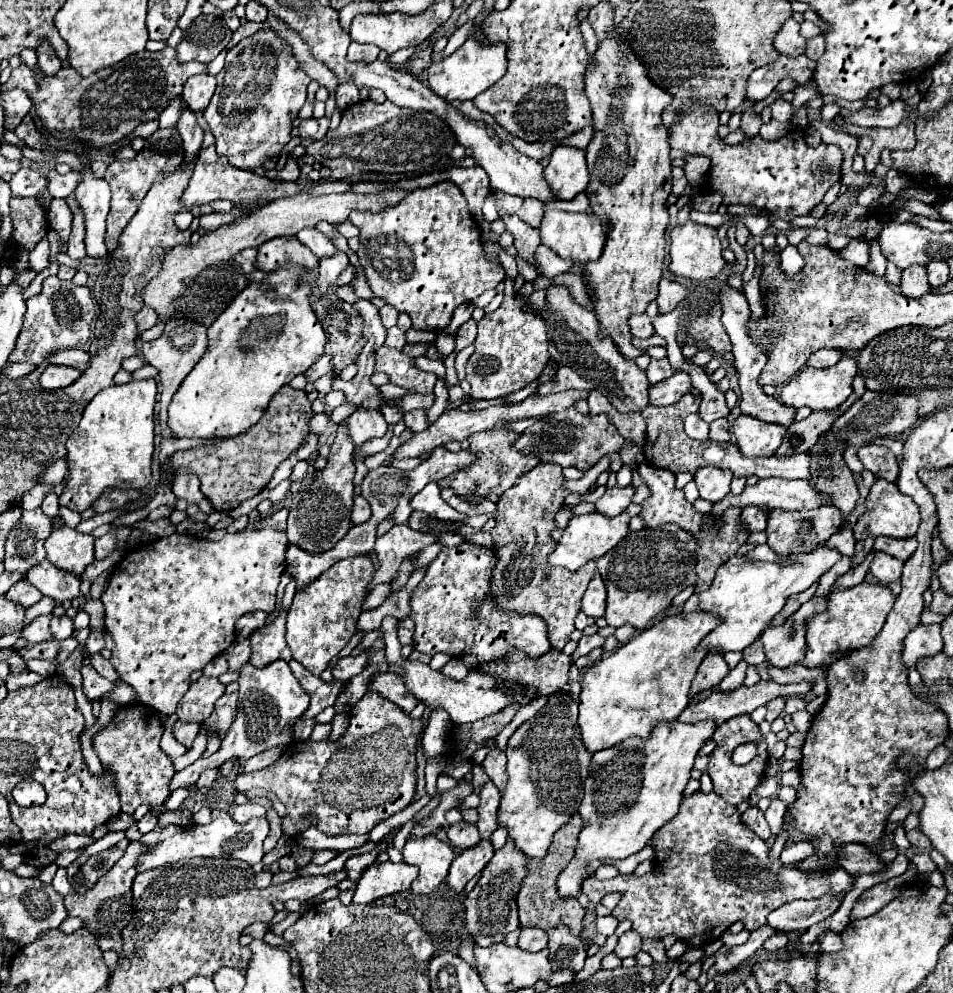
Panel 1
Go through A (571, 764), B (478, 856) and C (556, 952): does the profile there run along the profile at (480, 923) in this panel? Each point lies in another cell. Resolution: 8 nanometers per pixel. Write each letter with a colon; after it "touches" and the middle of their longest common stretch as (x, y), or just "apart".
A: touches (518, 849)
B: touches (488, 861)
C: apart

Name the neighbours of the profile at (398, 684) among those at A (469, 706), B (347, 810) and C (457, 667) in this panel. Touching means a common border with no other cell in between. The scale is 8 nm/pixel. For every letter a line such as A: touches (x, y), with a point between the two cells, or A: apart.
A: touches (408, 689)
B: touches (389, 700)
C: apart

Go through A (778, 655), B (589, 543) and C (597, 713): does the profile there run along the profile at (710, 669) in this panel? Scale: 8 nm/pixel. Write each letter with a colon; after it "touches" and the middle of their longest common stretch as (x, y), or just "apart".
A: apart
B: apart
C: touches (694, 677)

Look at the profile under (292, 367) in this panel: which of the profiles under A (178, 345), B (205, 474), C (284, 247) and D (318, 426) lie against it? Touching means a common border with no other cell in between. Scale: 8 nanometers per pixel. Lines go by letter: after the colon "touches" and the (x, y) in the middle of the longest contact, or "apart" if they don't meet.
A: touches (183, 382)
B: touches (259, 418)
C: touches (291, 263)
D: apart

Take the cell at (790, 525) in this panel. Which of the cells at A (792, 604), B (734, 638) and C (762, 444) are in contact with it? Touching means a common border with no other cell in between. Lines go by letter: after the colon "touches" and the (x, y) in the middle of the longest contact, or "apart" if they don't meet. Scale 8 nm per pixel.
A: apart
B: touches (803, 552)
C: apart

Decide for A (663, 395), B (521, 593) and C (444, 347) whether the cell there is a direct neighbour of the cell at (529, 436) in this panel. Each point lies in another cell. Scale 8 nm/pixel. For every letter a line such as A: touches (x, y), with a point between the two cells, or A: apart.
A: apart
B: touches (552, 463)
C: apart

